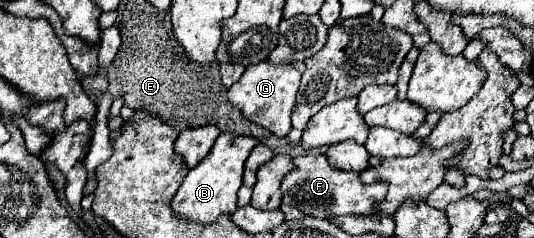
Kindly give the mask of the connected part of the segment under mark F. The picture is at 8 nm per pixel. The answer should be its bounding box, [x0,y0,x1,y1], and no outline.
[282,155,386,217]

